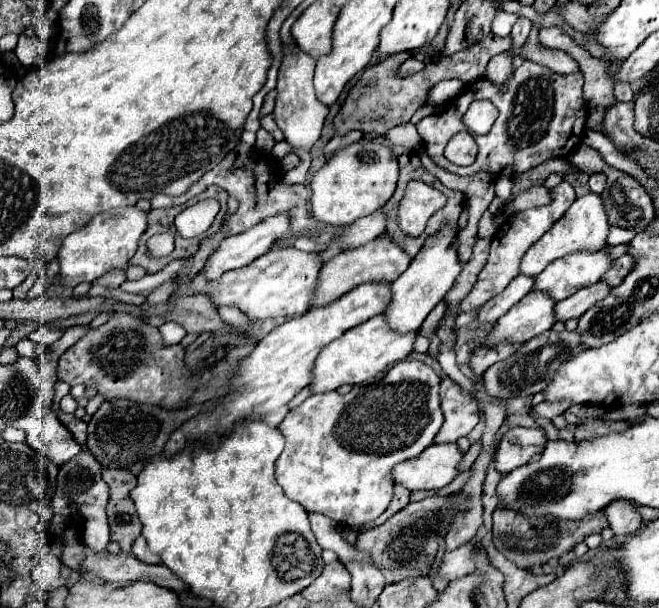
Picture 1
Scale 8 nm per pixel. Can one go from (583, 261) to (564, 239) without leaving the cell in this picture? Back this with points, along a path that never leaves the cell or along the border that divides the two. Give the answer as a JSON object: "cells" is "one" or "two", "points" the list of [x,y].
{"cells":"two","points":[[541,273],[551,262],[564,258],[569,254],[576,254],[580,251],[593,253],[606,248]]}

